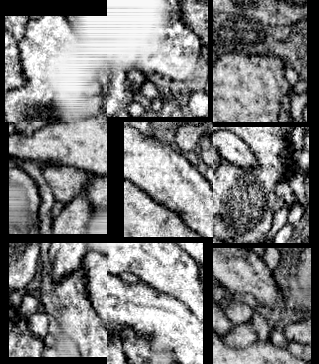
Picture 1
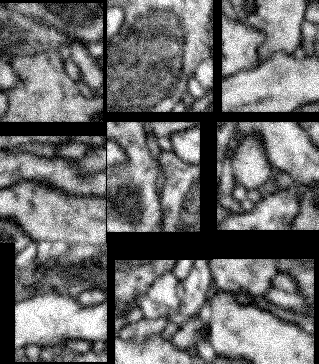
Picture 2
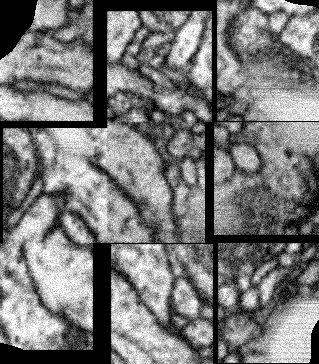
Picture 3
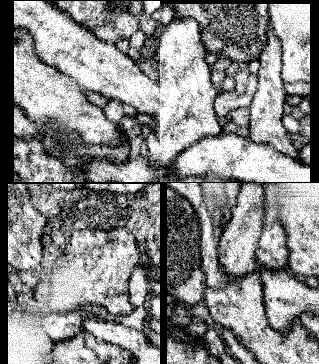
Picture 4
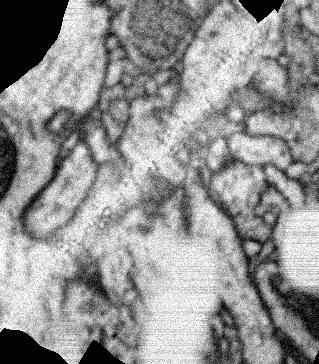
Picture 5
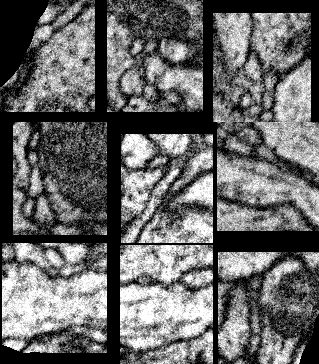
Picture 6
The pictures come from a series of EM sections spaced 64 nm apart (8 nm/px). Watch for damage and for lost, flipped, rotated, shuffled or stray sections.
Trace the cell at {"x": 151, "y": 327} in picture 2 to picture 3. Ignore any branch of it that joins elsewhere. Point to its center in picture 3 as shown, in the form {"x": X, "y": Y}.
{"x": 200, "y": 333}

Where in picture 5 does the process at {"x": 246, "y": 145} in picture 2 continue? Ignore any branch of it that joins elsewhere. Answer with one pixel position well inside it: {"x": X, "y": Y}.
{"x": 77, "y": 173}

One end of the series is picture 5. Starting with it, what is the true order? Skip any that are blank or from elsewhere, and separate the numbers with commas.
5, 4, 1, 3, 6, 2

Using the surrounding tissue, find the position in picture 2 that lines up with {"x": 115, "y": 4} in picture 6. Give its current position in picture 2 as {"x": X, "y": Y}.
{"x": 38, "y": 41}

